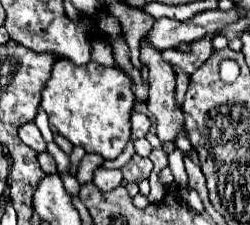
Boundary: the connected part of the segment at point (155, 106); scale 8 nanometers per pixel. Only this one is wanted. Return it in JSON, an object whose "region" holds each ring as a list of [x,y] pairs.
{"region":[[[146,39],[140,41],[140,61],[148,67],[150,73],[148,111],[156,119],[156,133],[162,141],[174,141],[176,135],[184,131],[182,111],[176,111],[174,105],[176,71],[162,59],[162,51],[152,49]]]}

